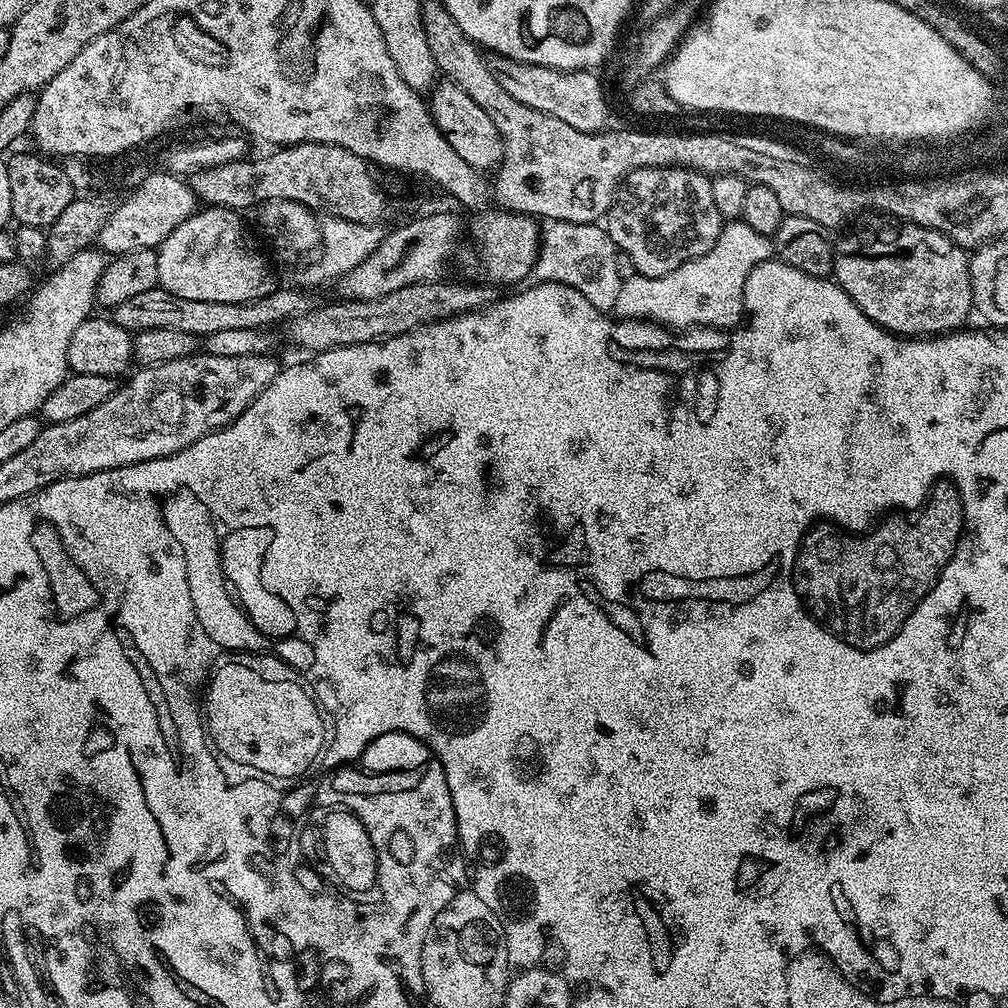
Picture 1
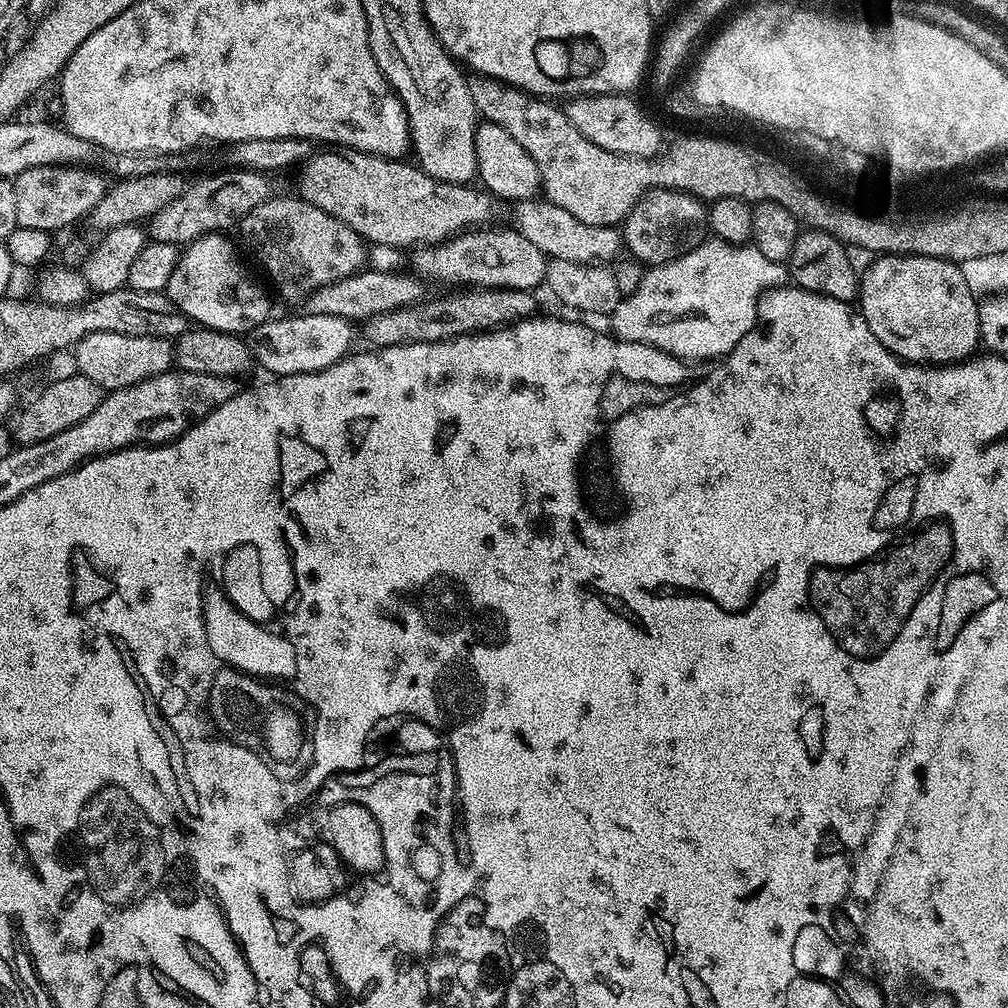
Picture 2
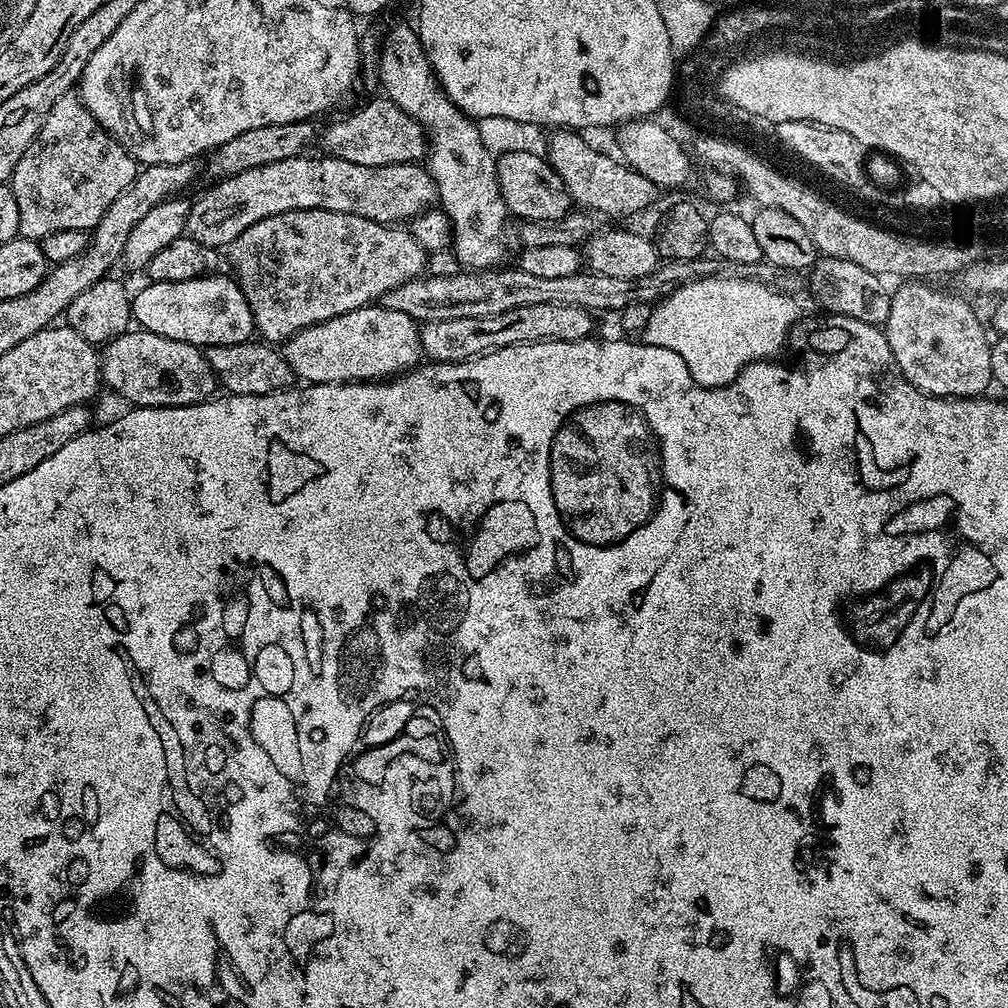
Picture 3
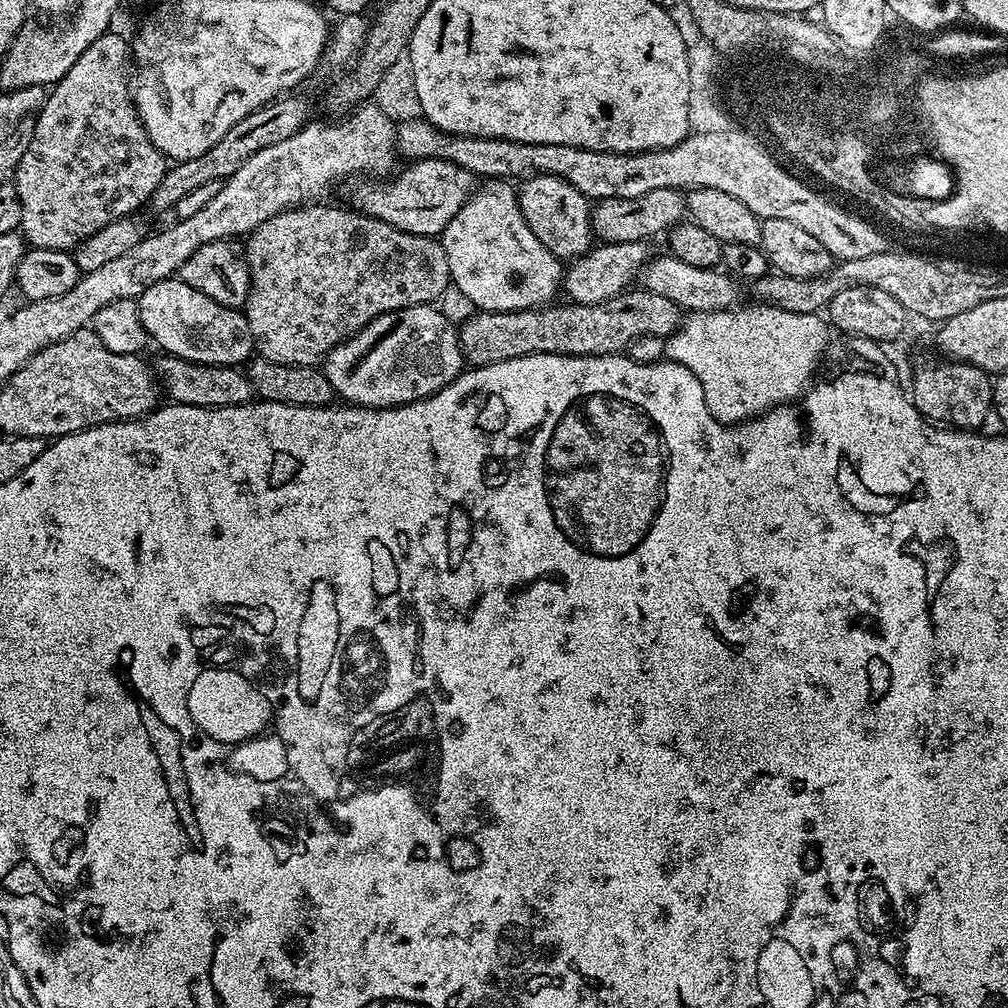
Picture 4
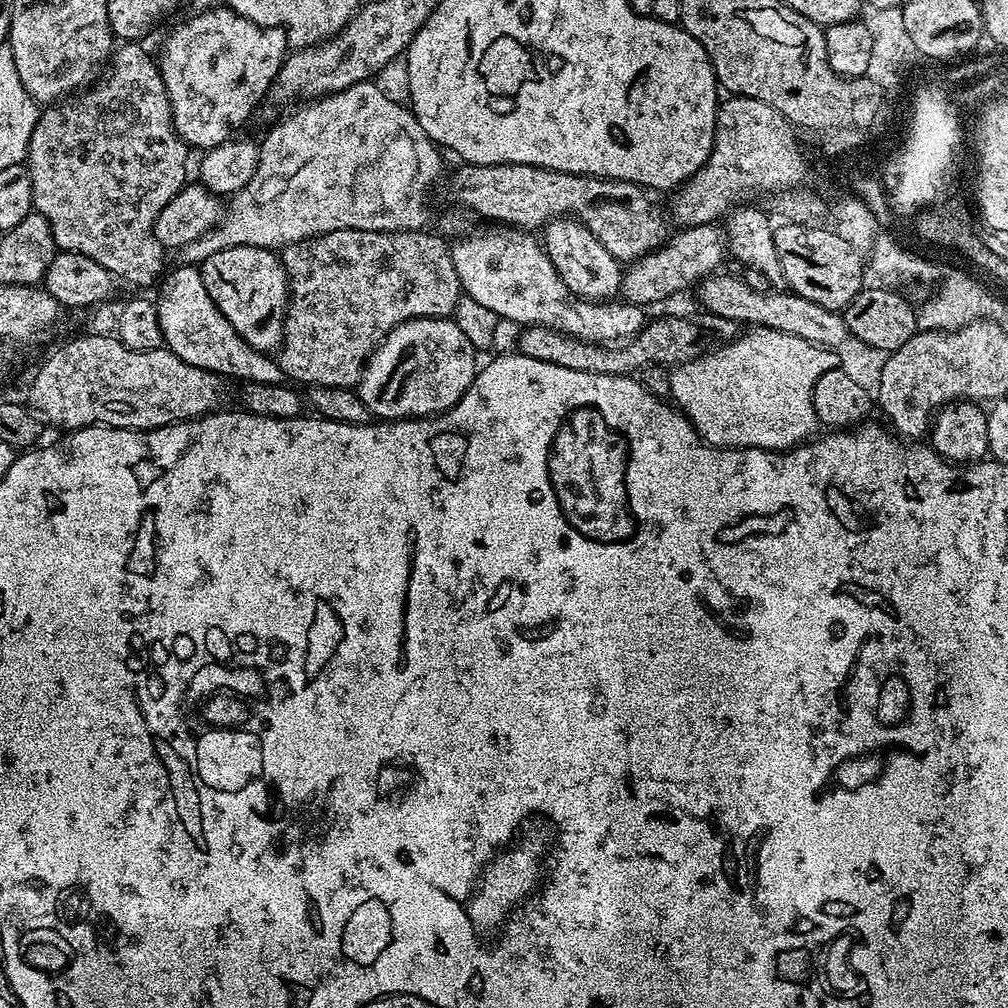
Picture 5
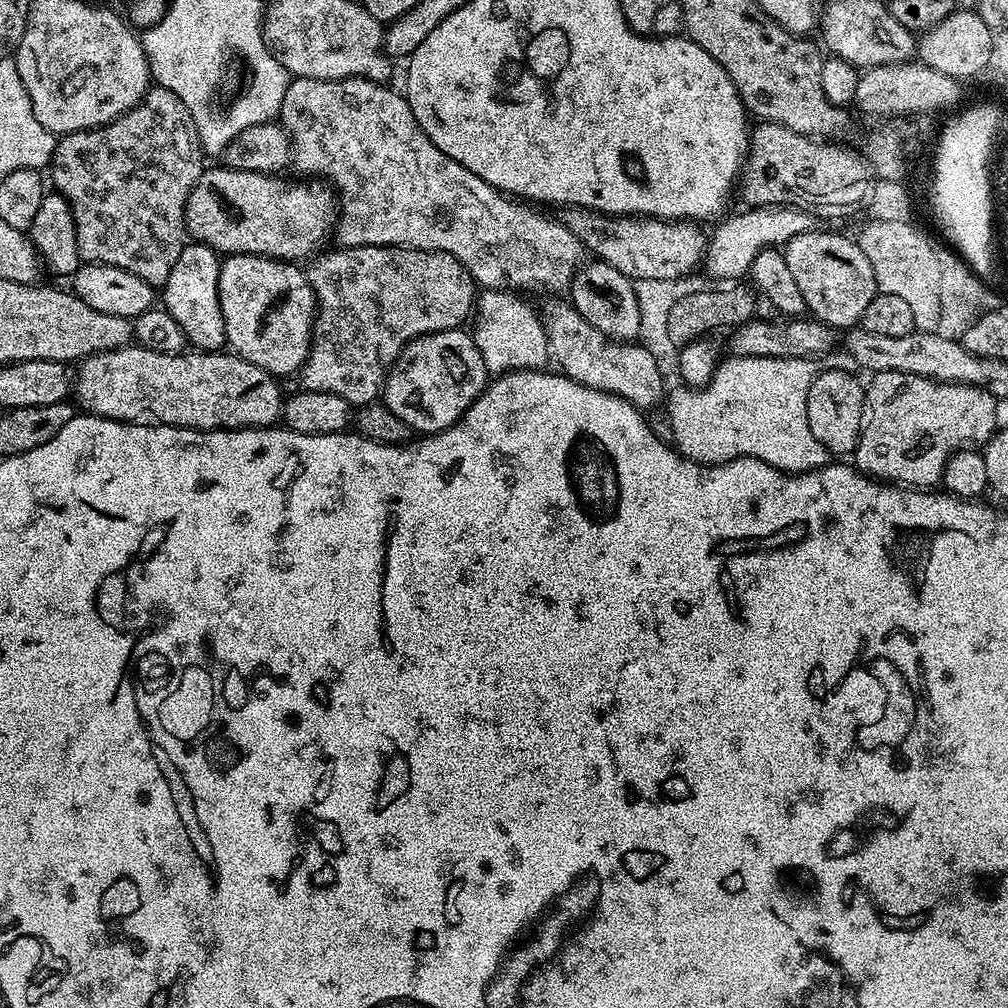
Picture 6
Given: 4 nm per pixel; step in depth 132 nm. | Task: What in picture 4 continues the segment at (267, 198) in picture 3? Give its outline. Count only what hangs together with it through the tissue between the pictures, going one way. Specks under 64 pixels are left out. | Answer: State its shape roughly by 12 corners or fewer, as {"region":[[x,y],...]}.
{"region":[[414,160],[364,181],[351,207],[439,237],[472,195],[472,172]]}

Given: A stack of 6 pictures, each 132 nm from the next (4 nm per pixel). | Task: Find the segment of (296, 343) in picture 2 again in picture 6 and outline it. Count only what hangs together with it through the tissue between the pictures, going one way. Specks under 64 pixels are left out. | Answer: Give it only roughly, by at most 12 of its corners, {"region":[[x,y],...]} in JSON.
{"region":[[467,331],[411,340],[382,403],[441,432],[489,383]]}

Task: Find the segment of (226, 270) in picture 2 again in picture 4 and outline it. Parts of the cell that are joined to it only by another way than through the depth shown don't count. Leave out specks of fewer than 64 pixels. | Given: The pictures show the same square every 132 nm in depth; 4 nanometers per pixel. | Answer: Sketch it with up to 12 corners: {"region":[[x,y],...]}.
{"region":[[154,282],[142,326],[161,353],[240,366],[254,341],[243,311]]}

